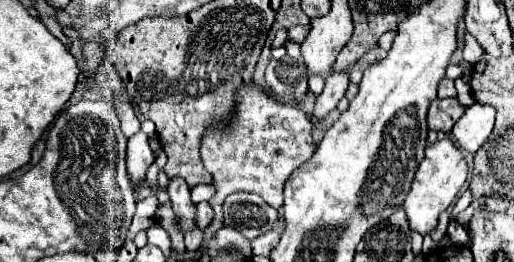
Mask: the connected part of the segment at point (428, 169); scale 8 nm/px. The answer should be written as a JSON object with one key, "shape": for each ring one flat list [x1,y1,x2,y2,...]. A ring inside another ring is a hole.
{"shape":[[441,136,435,144,429,144,425,148,425,158,421,160,415,172,411,192,407,194,403,204,411,230,427,236,437,226,439,214,447,210,447,206,455,200,459,188,465,184,465,178,467,178,467,162,459,152,459,148,447,136]]}

